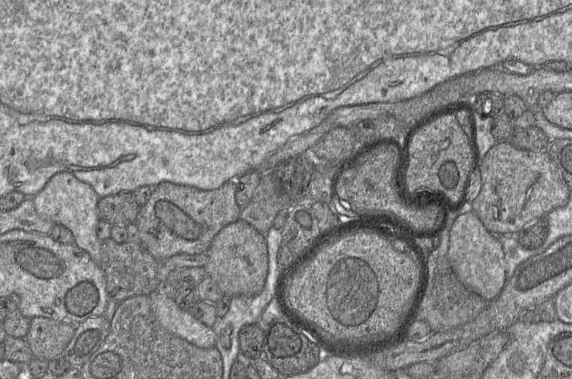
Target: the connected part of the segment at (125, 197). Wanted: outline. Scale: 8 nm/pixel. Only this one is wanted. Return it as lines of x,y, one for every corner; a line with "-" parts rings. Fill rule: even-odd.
120,192
101,197
98,200
100,219
111,225
127,226
135,223
140,206
135,201
132,192

